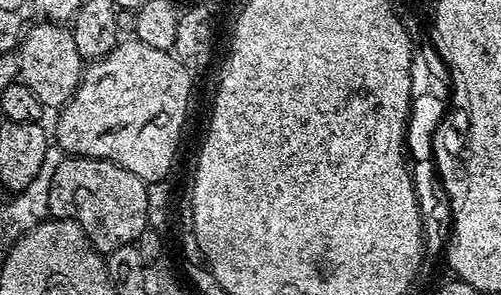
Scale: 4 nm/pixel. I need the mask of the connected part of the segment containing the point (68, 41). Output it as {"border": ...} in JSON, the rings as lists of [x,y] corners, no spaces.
{"border":[[[34,22],[25,29],[16,49],[20,83],[29,87],[46,109],[60,110],[73,99],[81,81],[83,61],[75,46],[72,31],[61,22]]]}

